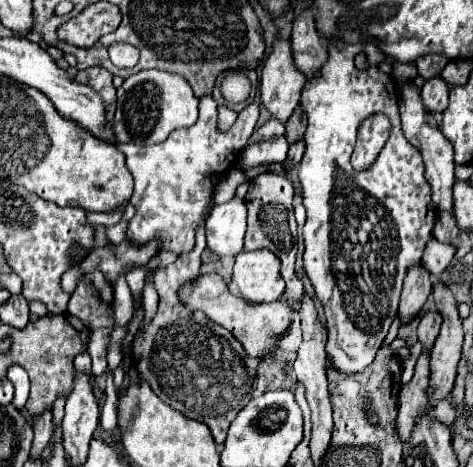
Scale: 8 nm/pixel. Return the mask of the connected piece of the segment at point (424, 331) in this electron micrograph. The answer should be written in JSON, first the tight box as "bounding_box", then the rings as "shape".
{"bounding_box":[419,311,441,347],"shape":[[[425,311],[419,315],[419,341],[423,343],[423,347],[431,347],[439,335],[439,327],[441,327],[441,315],[439,311]]]}

